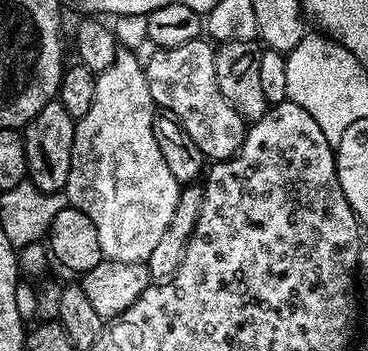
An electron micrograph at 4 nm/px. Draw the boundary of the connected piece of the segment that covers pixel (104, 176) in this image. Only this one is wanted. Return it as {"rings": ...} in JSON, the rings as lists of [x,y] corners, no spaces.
{"rings":[[[118,48],[111,67],[97,74],[95,103],[91,103],[91,111],[76,122],[71,171],[63,190],[69,197],[69,205],[83,211],[83,215],[95,223],[102,254],[108,260],[123,263],[148,262],[151,250],[159,243],[171,215],[175,215],[175,203],[179,203],[182,191],[182,186],[178,185],[163,159],[163,151],[159,151],[159,143],[155,143],[155,106],[151,99],[151,87],[147,87],[142,58],[137,57],[140,56],[134,50]]]}

